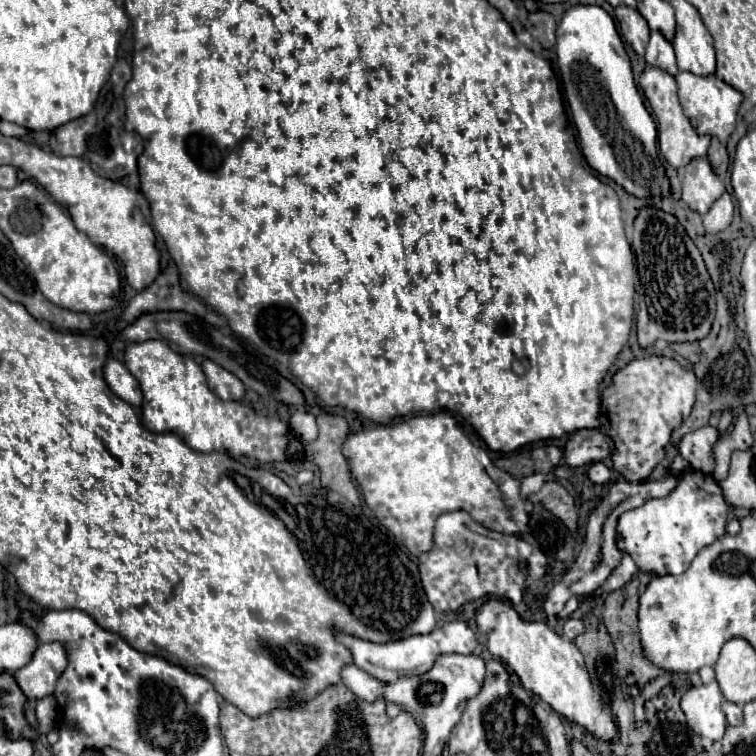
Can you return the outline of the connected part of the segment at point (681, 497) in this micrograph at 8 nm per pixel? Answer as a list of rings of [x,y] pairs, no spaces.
[[[701,472],[683,474],[683,476],[679,476],[679,486],[667,498],[647,500],[641,508],[635,508],[635,510],[621,514],[619,526],[617,526],[617,532],[619,532],[617,546],[621,550],[625,550],[627,554],[631,554],[631,558],[637,562],[637,566],[643,572],[680,575],[689,568],[691,560],[697,556],[697,552],[703,546],[715,542],[717,538],[721,538],[725,534],[727,512],[729,512],[729,506],[723,500],[721,488],[717,486],[715,480],[711,480],[709,476],[705,476]]]

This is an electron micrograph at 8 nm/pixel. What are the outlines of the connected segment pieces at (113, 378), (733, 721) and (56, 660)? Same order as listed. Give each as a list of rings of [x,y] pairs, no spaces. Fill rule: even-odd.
[[[109,358],[105,364],[105,380],[109,388],[133,408],[141,408],[141,388],[139,382],[129,374],[129,370],[115,358]]]
[[[723,702],[723,712],[727,716],[727,722],[731,726],[739,726],[743,722],[743,706],[733,702]]]
[[[63,642],[41,644],[33,660],[15,672],[15,678],[21,690],[29,700],[51,696],[57,684],[57,678],[63,674],[67,666],[67,654]]]

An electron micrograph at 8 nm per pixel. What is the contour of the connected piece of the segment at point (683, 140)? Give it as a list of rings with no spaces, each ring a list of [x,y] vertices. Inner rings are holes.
[[[645,68],[645,72],[639,78],[639,86],[643,88],[645,98],[649,100],[649,106],[657,120],[657,140],[659,140],[659,152],[663,154],[665,162],[673,168],[687,166],[693,158],[703,158],[709,148],[709,136],[697,136],[693,126],[689,124],[687,116],[681,110],[679,98],[677,98],[677,82],[673,76],[659,68]]]

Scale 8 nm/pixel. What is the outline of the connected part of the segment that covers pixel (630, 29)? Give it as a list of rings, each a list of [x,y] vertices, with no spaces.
[[[627,6],[615,8],[615,18],[619,22],[619,32],[625,38],[625,42],[641,56],[645,52],[645,46],[651,34],[645,18],[637,10],[627,8]]]

